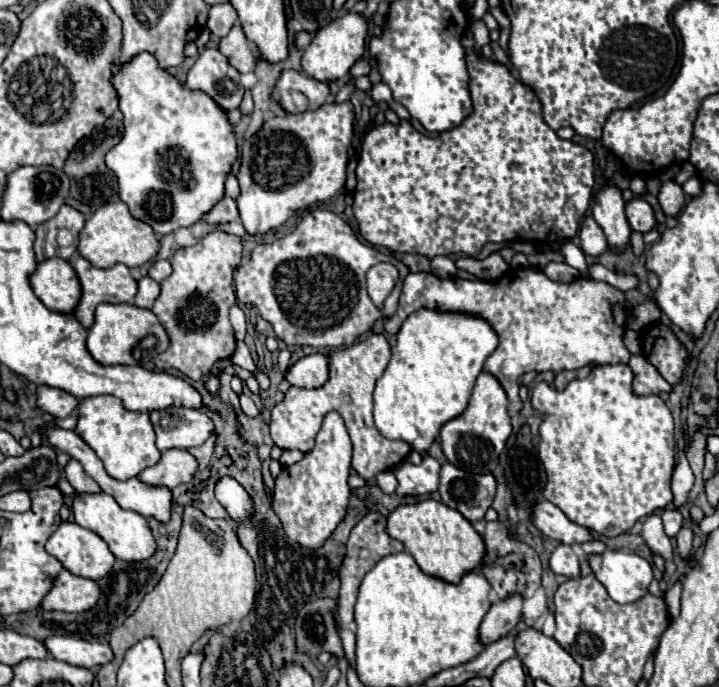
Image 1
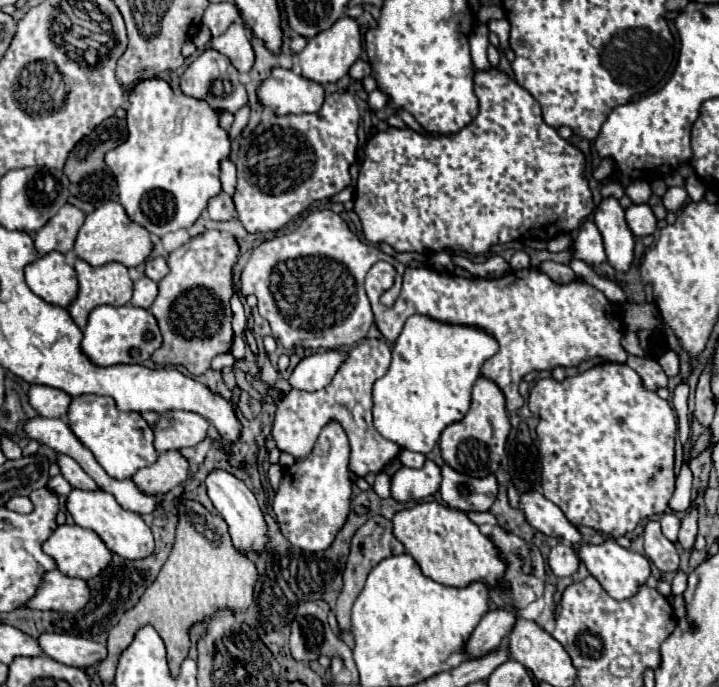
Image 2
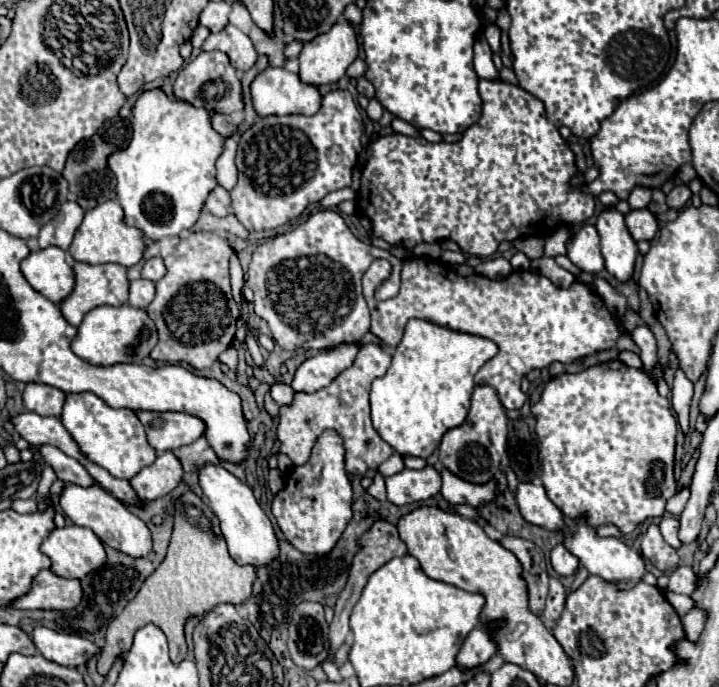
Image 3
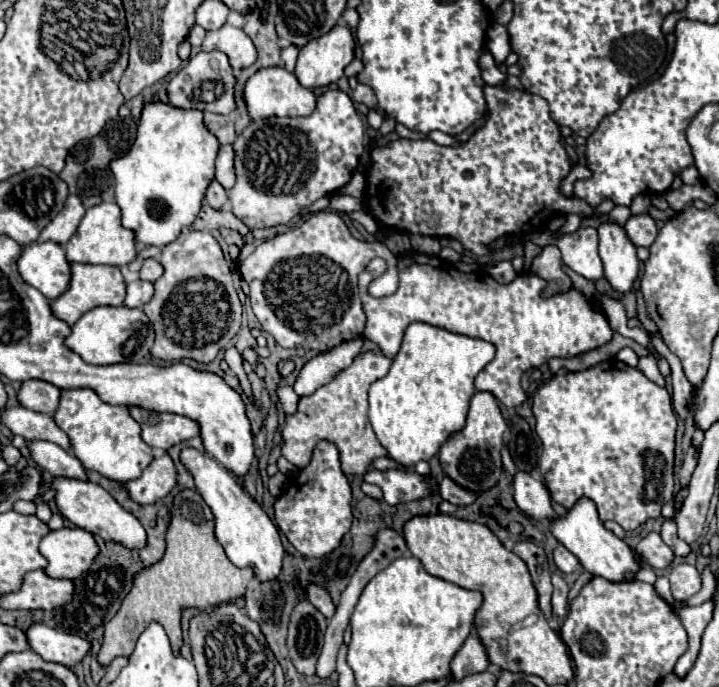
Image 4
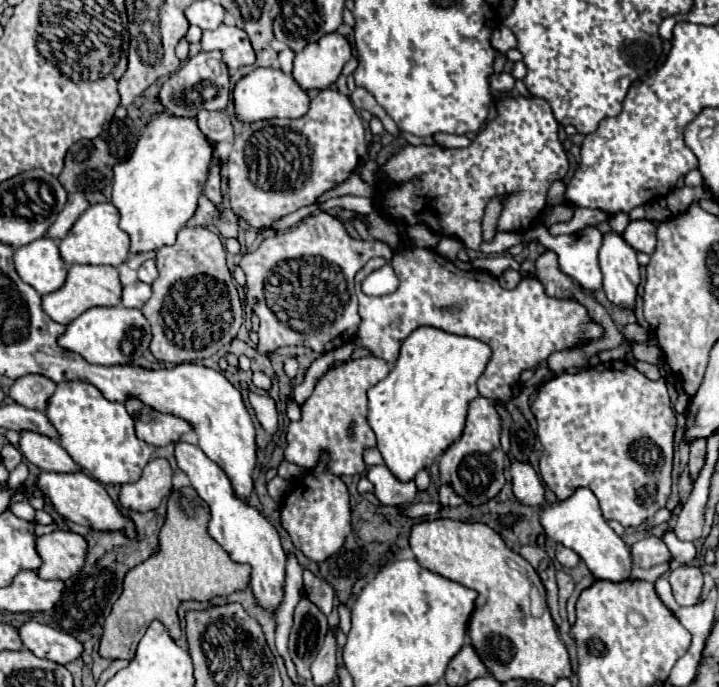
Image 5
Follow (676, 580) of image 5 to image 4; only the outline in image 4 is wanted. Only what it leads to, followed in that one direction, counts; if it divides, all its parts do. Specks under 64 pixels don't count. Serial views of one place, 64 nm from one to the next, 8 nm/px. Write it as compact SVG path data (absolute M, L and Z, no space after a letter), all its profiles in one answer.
M678 564L670 570L670 586L672 586L672 596L686 604L690 596L694 596L702 588L702 578L700 572L692 564Z

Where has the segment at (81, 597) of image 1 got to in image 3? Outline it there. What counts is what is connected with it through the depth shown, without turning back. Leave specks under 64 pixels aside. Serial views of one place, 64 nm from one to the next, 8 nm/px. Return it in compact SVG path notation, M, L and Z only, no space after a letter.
M40 570L30 590L16 598L10 608L26 608L26 610L70 610L76 608L82 600L82 590L78 580L66 580L56 576L50 570Z

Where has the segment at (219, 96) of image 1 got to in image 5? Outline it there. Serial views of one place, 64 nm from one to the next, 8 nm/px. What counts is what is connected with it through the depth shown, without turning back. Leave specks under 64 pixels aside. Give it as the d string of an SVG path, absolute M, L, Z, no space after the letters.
M200 52L184 62L160 88L158 102L170 116L194 118L200 110L224 110L228 104L228 68L220 52Z

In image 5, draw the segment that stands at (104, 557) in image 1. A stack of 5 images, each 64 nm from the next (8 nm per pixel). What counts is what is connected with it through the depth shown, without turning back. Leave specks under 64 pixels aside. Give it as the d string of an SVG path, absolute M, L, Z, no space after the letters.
M56 530L52 534L44 534L36 540L36 552L42 558L42 566L36 570L36 574L42 580L68 580L84 566L86 540L80 534L74 534L68 530Z

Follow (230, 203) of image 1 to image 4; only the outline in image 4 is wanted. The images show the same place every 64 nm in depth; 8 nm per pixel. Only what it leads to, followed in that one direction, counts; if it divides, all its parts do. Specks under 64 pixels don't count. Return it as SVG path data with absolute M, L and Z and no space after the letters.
M214 178L210 184L208 184L208 190L206 190L206 196L204 196L204 200L212 206L212 208L216 208L216 210L220 210L222 206L226 206L228 204L228 196L226 196L226 190L218 184L218 180Z

